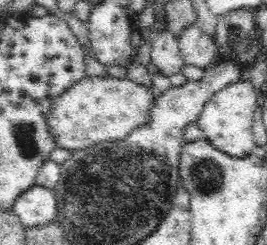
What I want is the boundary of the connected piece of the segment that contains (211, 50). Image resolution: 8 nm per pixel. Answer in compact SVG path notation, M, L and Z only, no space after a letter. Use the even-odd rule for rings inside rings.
M195 24L188 26L178 36L178 44L184 64L201 69L209 68L208 66L216 60L217 53L219 53L214 37L205 33Z

